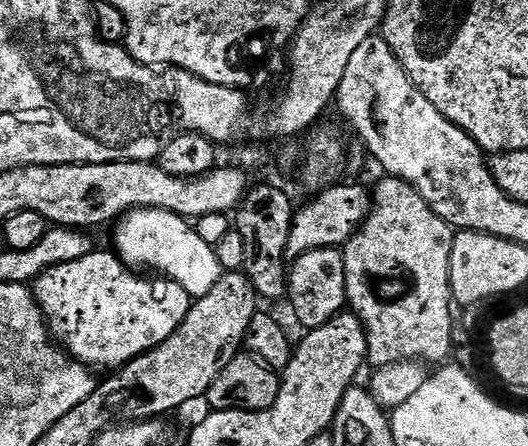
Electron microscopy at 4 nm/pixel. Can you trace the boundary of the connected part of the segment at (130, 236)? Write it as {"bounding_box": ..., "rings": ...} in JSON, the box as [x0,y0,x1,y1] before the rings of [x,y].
{"bounding_box":[113,209,224,299],"rings":[[[131,209],[114,227],[113,248],[124,265],[135,271],[159,269],[161,276],[180,283],[191,299],[208,295],[222,277],[224,271],[214,246],[204,243],[197,228],[185,217],[167,209]]]}

